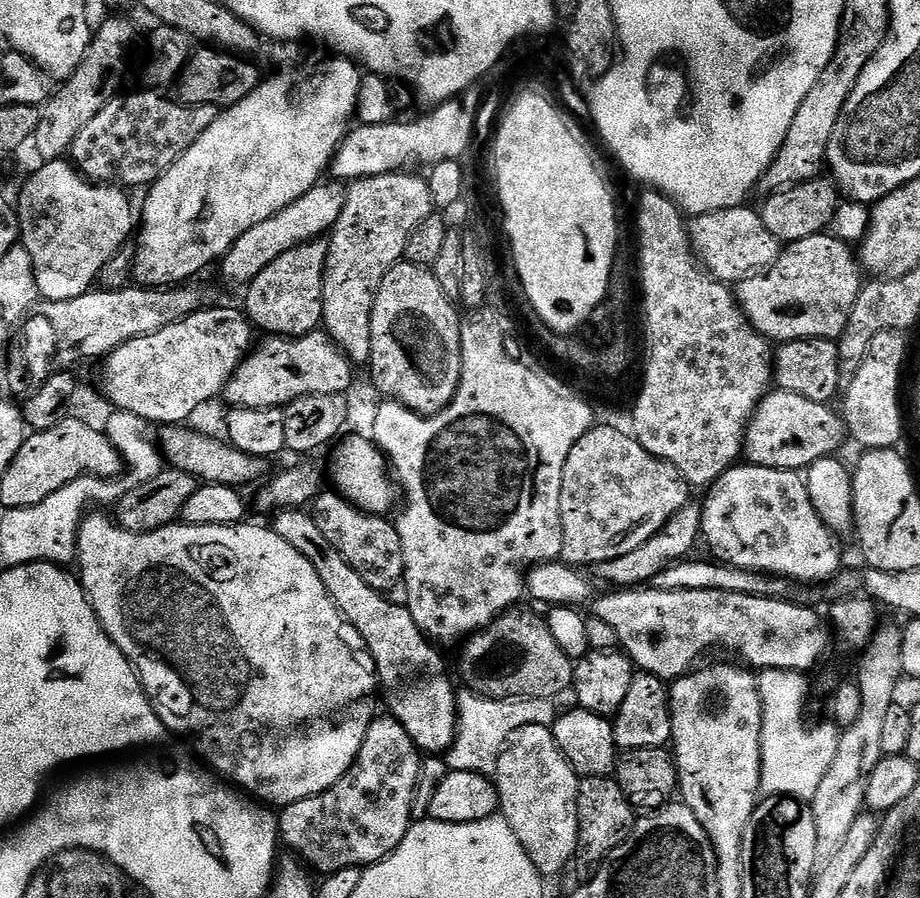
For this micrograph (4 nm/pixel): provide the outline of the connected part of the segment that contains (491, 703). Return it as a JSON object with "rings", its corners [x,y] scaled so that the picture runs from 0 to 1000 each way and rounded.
{"rings":[[[496,771],[496,821],[488,831],[485,845],[492,860],[514,860],[534,865],[541,853],[549,827],[559,813],[567,808],[604,805],[605,785],[598,780],[534,780],[530,775],[518,775],[515,771]]]}

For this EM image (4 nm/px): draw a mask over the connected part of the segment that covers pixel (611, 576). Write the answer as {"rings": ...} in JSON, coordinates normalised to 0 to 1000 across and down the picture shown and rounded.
{"rings":[[[760,560],[743,561],[741,568],[732,572],[724,581],[724,586],[720,586],[720,590],[715,590],[711,599],[707,599],[707,604],[698,604],[693,612],[685,612],[685,617],[676,617],[676,621],[667,621],[663,626],[647,629],[646,637],[649,637],[661,649],[661,653],[670,657],[703,651],[713,640],[725,635],[730,628],[736,628],[753,618],[752,609],[755,608],[757,601],[759,606],[762,600],[761,567]]]}

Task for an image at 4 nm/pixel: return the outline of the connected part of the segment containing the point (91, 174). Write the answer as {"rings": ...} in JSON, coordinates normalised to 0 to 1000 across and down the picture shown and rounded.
{"rings":[[[148,100],[145,107],[124,109],[111,118],[111,122],[107,122],[104,130],[98,131],[93,140],[89,140],[85,154],[80,154],[76,178],[91,199],[105,205],[134,207],[139,212],[160,210],[177,192],[185,189],[185,185],[189,185],[189,180],[193,180],[193,176],[198,176],[198,171],[202,171],[202,167],[207,167],[207,163],[211,163],[220,149],[224,149],[228,136],[233,136],[237,127],[232,116],[197,116],[191,109],[182,111],[174,102],[177,101]]]}

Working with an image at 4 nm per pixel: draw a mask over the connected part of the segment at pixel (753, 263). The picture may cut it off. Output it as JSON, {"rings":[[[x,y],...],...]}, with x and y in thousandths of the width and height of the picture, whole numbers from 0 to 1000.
{"rings":[[[805,229],[795,234],[770,236],[749,246],[752,276],[763,295],[778,312],[801,316],[813,307],[834,301],[848,286],[850,273],[828,247],[821,231]]]}

